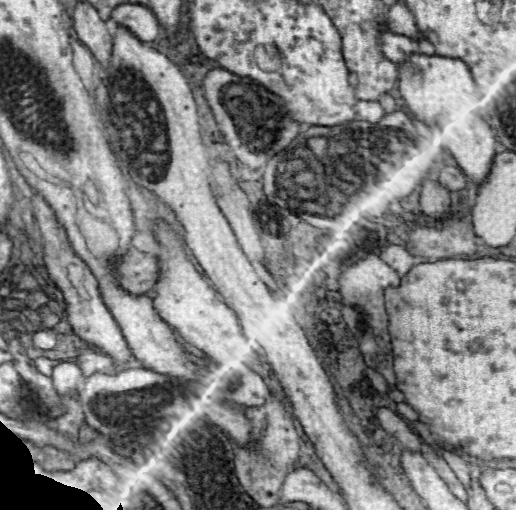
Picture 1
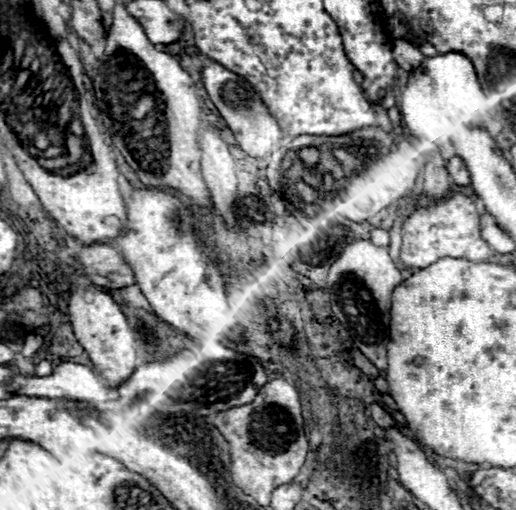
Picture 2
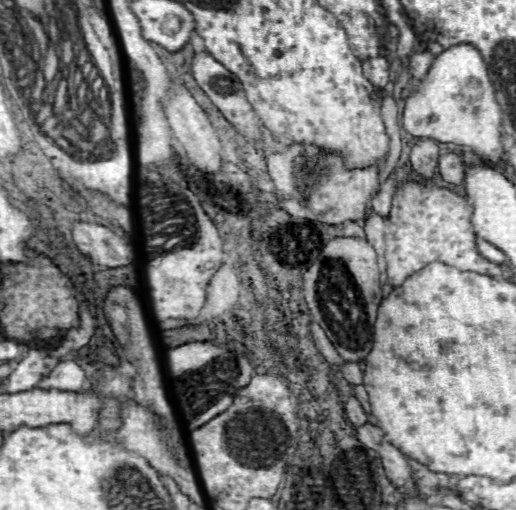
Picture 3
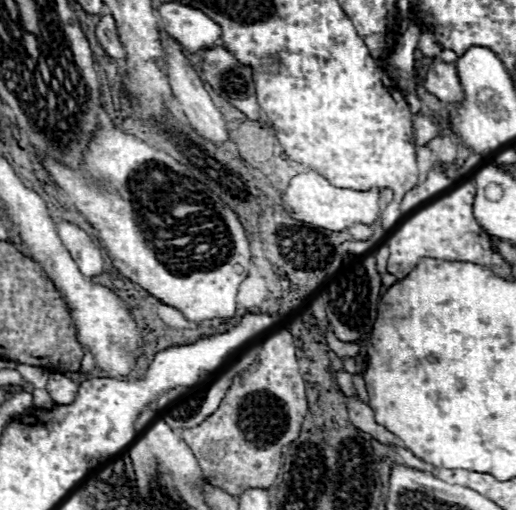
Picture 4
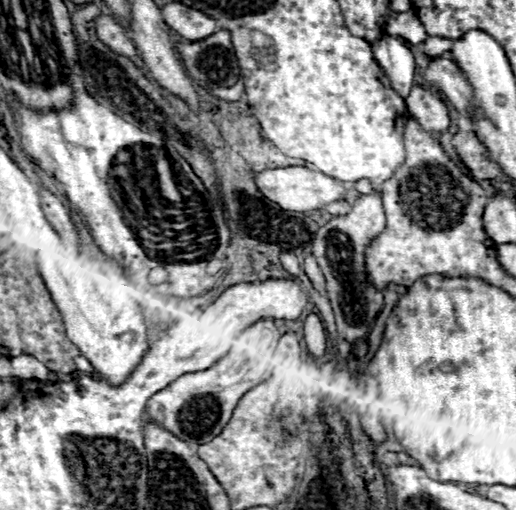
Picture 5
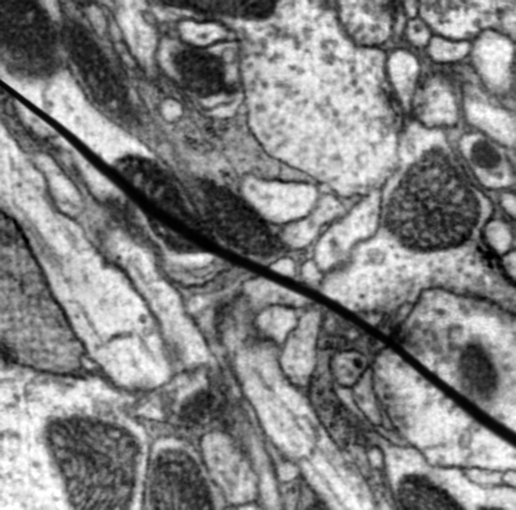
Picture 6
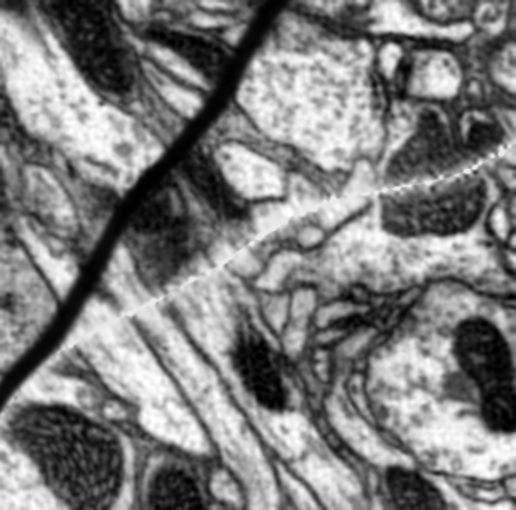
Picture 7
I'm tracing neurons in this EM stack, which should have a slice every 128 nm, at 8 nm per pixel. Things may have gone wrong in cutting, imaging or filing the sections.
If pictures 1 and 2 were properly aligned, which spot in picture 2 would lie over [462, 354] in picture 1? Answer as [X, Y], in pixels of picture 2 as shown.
[463, 354]

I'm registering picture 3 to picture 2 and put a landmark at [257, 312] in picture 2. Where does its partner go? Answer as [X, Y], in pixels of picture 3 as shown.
[234, 322]

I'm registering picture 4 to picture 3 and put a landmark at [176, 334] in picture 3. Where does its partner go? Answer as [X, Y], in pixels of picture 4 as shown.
[212, 345]

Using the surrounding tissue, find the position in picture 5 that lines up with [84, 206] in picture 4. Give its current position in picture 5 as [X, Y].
[73, 196]

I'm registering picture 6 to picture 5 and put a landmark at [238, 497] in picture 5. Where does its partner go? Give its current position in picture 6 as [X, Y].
[237, 489]

